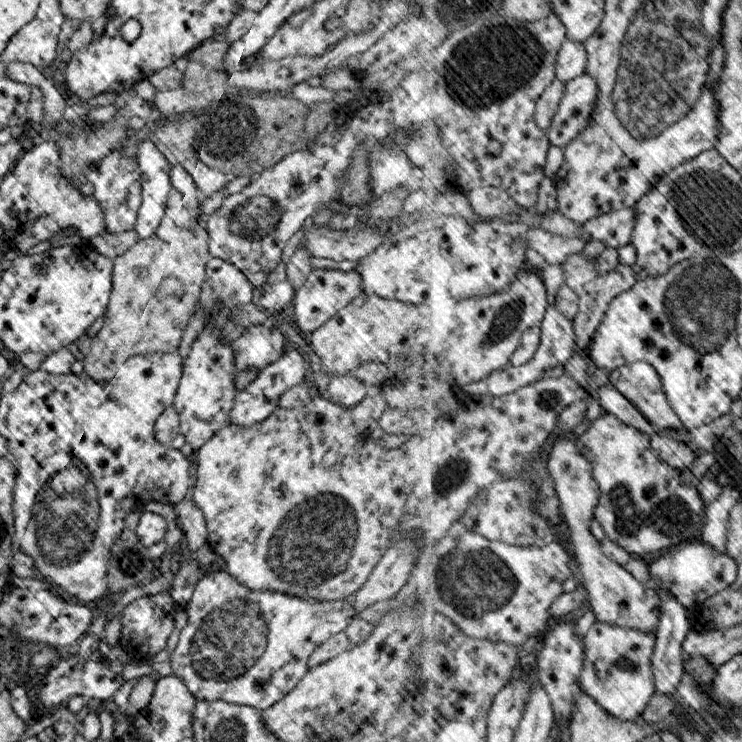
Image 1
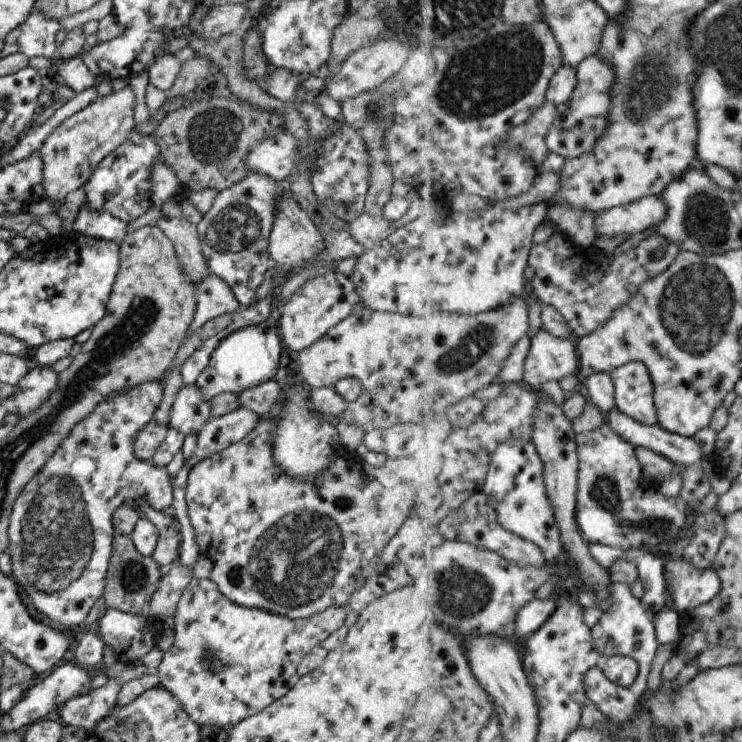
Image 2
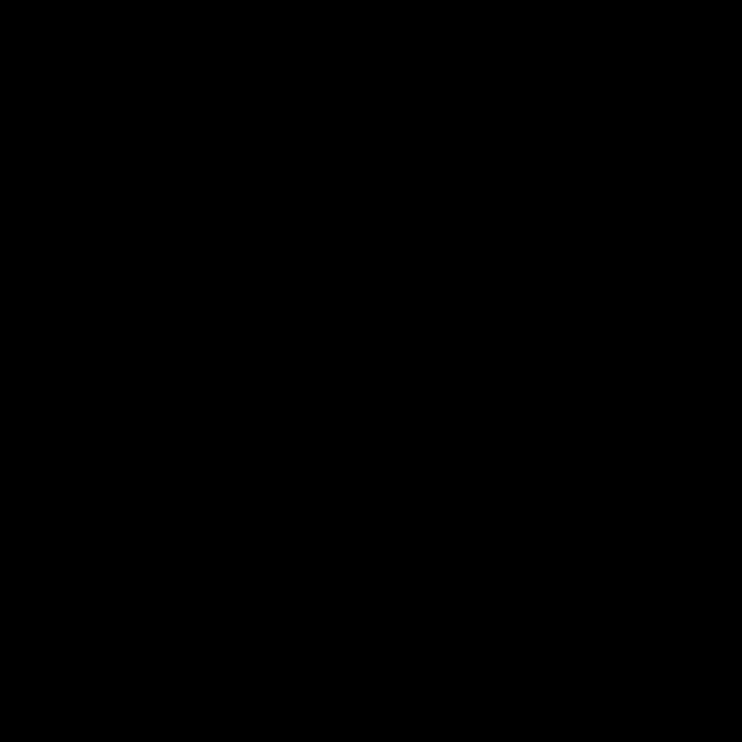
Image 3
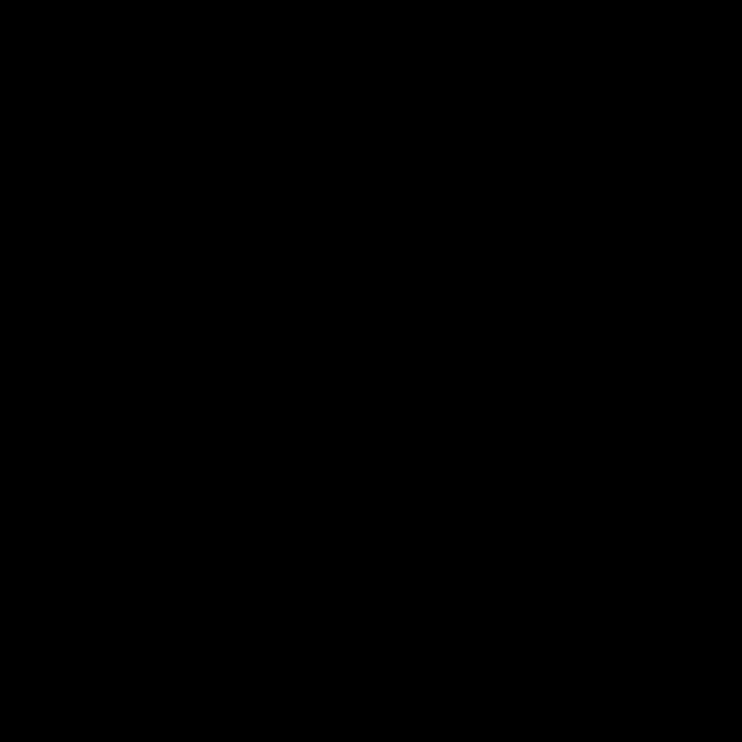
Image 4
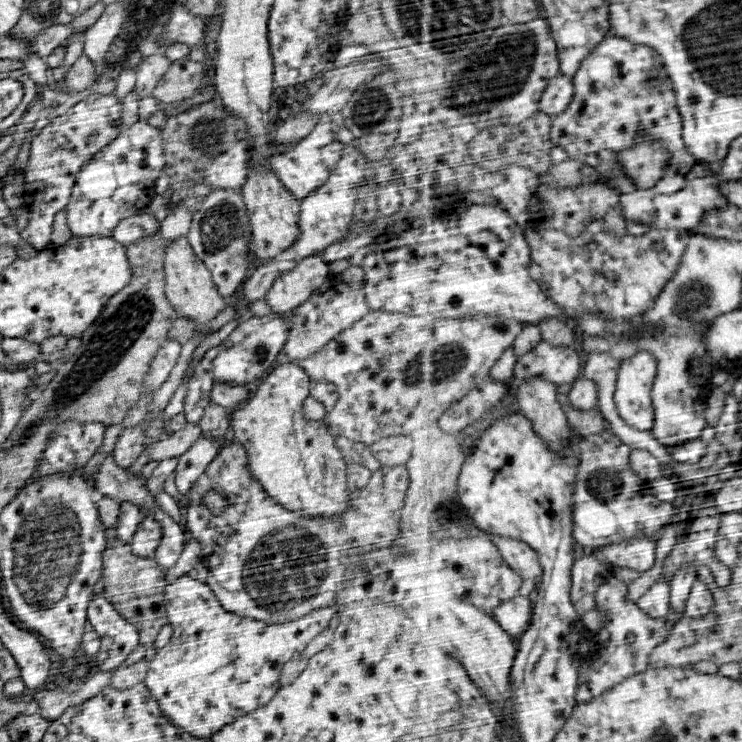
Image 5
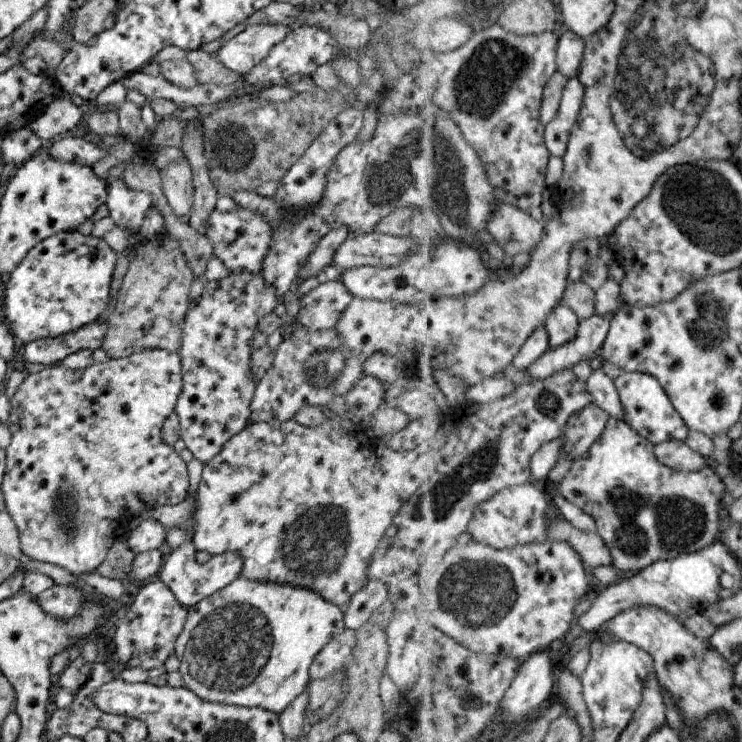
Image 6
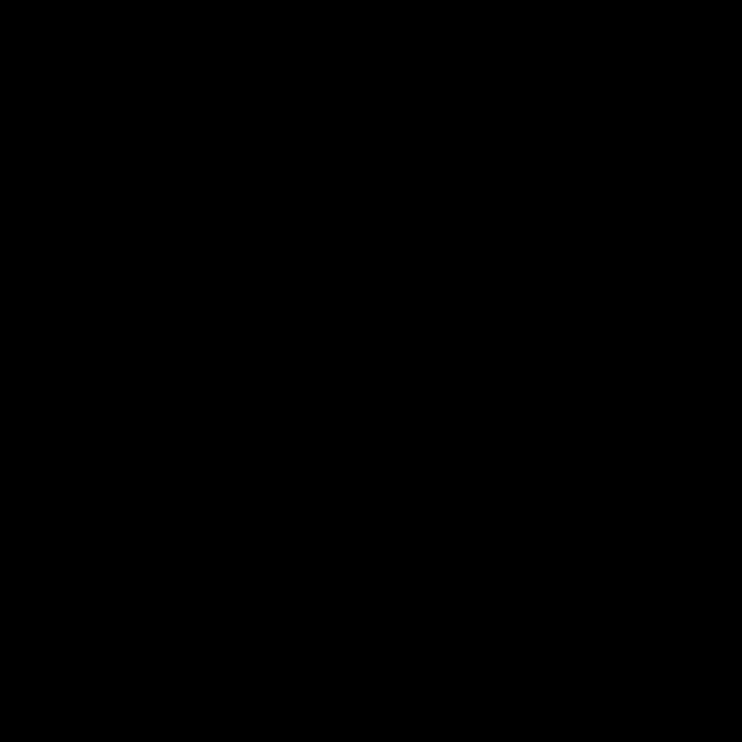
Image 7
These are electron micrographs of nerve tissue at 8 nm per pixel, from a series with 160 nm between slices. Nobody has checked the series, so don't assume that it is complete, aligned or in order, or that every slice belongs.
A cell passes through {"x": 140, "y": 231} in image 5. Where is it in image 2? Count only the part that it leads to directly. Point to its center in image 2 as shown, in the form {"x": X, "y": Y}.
{"x": 101, "y": 225}

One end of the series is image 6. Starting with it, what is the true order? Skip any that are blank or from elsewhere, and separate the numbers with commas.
6, 1, 2, 5

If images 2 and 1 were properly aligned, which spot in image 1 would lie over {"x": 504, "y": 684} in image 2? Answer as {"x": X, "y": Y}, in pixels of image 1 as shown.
{"x": 508, "y": 676}

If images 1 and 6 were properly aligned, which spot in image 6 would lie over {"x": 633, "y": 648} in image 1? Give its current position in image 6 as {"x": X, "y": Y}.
{"x": 629, "y": 656}

